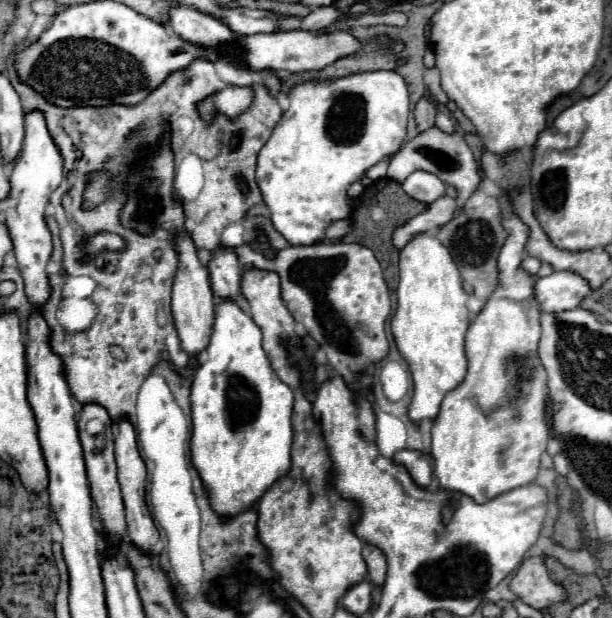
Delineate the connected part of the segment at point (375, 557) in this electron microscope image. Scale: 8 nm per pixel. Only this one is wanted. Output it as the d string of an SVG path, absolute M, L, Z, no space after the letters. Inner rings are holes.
M364 544L362 556L364 556L364 562L368 566L368 580L374 586L382 586L384 578L386 578L386 558L384 558L384 554L376 546Z

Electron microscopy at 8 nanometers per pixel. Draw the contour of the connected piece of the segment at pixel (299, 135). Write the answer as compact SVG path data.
M378 70L350 74L336 80L306 80L292 86L288 92L290 108L282 114L276 124L268 144L260 150L256 166L256 182L262 190L264 202L272 212L272 224L276 230L292 244L312 244L324 240L324 228L336 220L350 216L350 206L346 204L346 190L352 182L360 180L362 174L384 158L392 158L406 138L408 122L408 90L402 82L404 98L398 98L398 88L394 80L396 72Z

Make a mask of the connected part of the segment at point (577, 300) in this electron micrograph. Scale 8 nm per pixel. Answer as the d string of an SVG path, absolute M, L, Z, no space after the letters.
M566 270L552 272L546 278L538 278L534 290L536 290L536 300L540 302L540 310L544 312L574 310L582 304L586 296L594 292L588 280Z

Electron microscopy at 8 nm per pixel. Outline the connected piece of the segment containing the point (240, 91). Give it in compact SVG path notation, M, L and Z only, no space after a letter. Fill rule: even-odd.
M230 86L218 92L216 96L210 96L200 104L200 114L204 120L212 120L216 110L220 114L226 114L230 118L238 116L242 110L246 110L252 104L252 88L248 86Z

